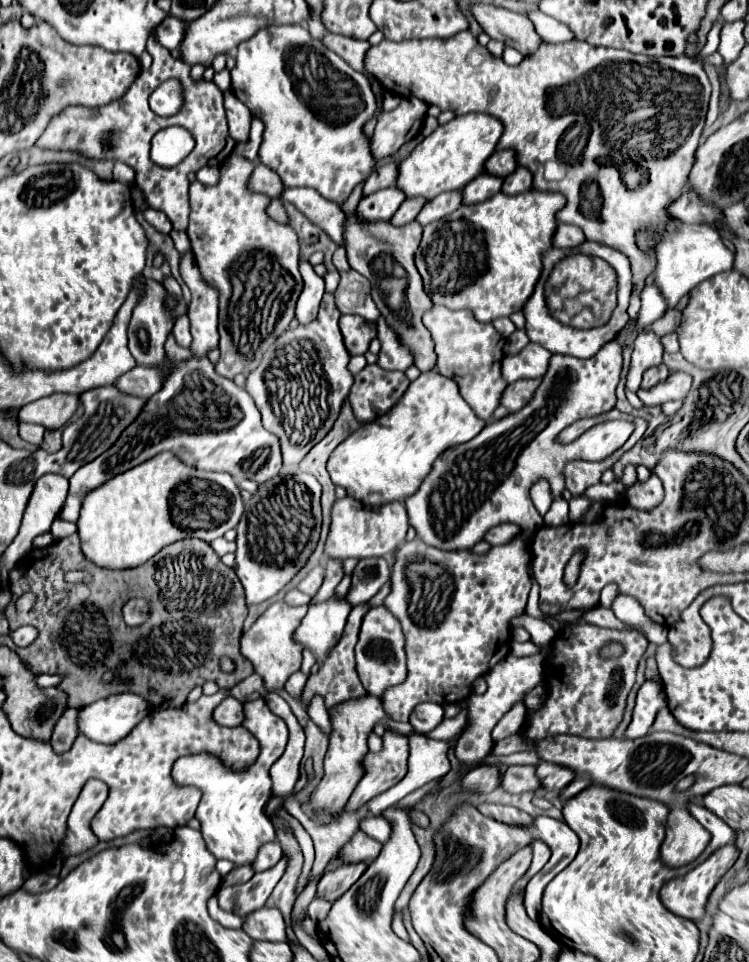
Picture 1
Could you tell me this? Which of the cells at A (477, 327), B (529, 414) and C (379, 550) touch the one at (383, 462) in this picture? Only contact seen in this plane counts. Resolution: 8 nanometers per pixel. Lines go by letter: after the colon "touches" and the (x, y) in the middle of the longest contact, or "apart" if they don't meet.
A: touches (461, 395)
B: touches (439, 455)
C: touches (372, 507)

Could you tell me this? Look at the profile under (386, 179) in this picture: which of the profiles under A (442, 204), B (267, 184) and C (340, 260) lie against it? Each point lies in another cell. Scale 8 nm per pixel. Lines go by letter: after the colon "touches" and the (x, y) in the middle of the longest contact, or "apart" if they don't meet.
A: apart
B: apart
C: apart

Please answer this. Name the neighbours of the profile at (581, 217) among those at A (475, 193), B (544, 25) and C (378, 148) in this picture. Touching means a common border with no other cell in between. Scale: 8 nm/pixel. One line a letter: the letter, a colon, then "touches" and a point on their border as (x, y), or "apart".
A: apart
B: touches (559, 42)
C: touches (416, 97)

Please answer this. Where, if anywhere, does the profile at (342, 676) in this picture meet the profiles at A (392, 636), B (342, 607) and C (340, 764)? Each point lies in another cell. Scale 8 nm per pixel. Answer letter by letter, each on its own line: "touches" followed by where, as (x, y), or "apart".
A: touches (354, 653)
B: touches (339, 638)
C: touches (347, 699)

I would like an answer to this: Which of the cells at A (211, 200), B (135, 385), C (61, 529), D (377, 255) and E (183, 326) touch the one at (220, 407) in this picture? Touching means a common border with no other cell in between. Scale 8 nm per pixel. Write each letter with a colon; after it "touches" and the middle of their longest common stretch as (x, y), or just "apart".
A: touches (218, 294)
B: touches (160, 385)
C: touches (66, 521)
D: apart
E: touches (189, 329)

